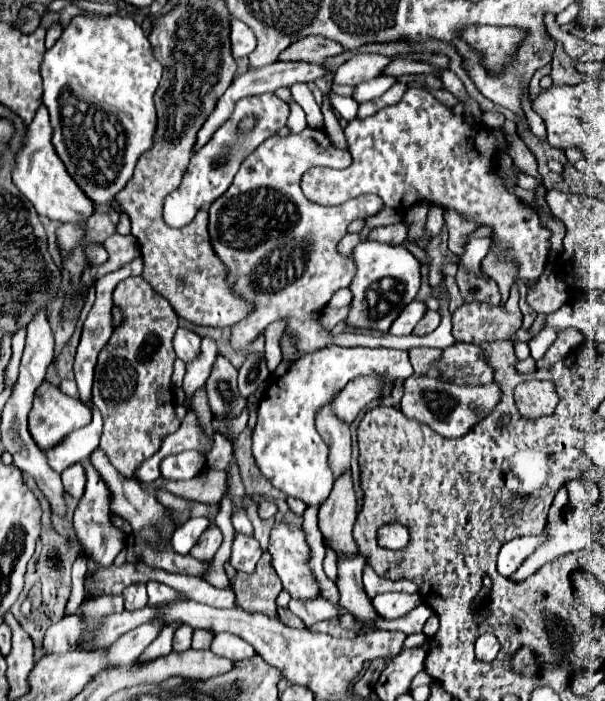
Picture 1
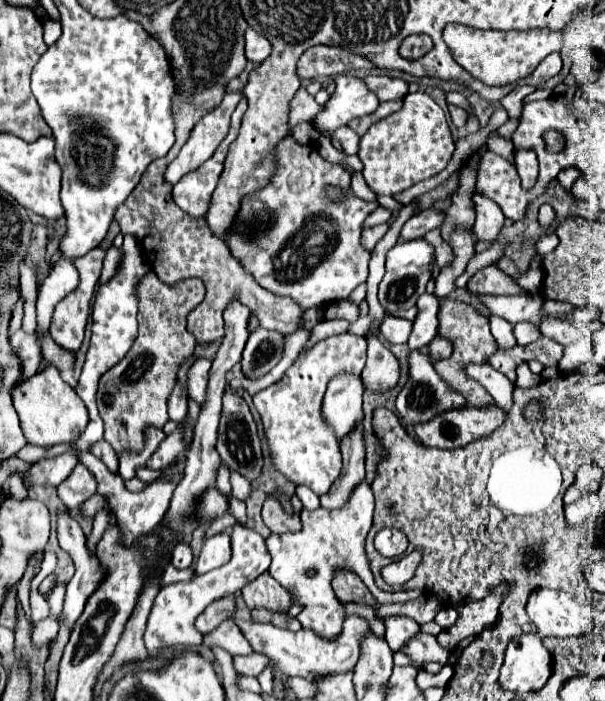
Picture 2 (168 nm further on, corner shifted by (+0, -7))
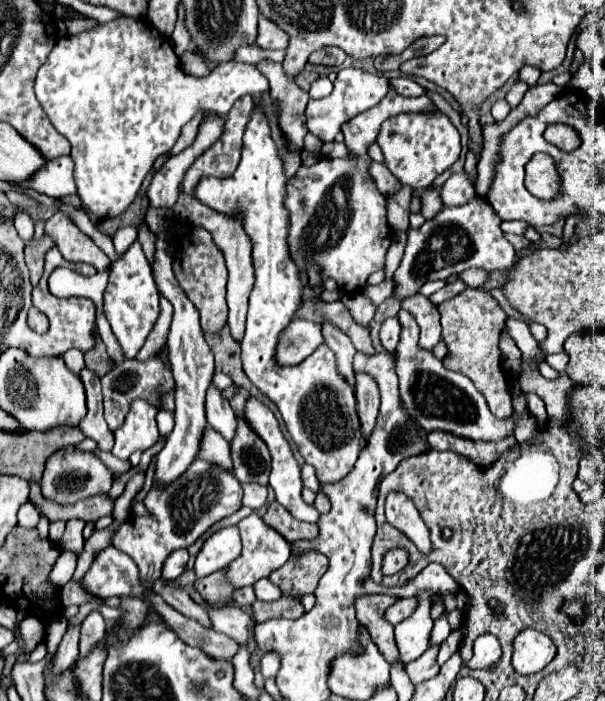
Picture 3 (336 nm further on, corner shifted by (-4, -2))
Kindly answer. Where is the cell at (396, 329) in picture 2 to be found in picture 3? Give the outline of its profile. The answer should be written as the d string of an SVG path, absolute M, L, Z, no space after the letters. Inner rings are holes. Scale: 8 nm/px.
M388 318L382 324L382 330L380 330L380 340L382 340L384 350L388 350L388 352L396 350L398 336L400 336L400 322L398 322L398 318Z

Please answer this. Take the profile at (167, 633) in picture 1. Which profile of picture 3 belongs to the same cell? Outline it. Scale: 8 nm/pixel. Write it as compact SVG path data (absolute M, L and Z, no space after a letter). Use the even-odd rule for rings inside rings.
M240 588L234 592L234 600L236 600L236 608L238 606L246 606L246 604L252 604L256 600L256 594L254 594L254 588Z

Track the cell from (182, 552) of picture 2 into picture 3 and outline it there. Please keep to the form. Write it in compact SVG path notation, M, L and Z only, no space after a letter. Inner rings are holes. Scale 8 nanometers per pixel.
M182 548L182 550L174 550L166 560L164 560L164 570L162 570L162 578L166 582L170 580L176 580L184 568L186 568L186 562L188 562L188 552Z

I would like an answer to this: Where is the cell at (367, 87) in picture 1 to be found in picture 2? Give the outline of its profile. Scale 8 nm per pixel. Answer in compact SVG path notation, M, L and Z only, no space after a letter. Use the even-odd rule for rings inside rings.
M338 75L336 77L336 91L312 121L314 127L318 125L324 131L334 131L336 127L348 125L348 121L356 117L370 115L378 109L378 97L364 87L364 83L354 75Z

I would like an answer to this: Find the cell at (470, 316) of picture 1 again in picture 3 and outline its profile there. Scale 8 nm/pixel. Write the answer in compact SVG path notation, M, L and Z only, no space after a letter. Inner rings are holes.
M464 290L456 298L450 298L438 306L442 316L442 338L448 346L448 354L442 360L448 370L466 374L476 388L484 394L490 412L496 418L508 418L512 414L510 382L502 374L500 362L500 332L504 330L506 314L500 304L490 296L488 290Z

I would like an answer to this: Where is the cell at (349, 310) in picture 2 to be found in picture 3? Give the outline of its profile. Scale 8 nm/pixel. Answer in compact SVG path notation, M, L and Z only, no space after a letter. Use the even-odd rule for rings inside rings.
M384 280L382 284L370 286L368 290L364 290L364 294L378 306L378 304L382 304L386 298L390 298L394 294L394 280Z

